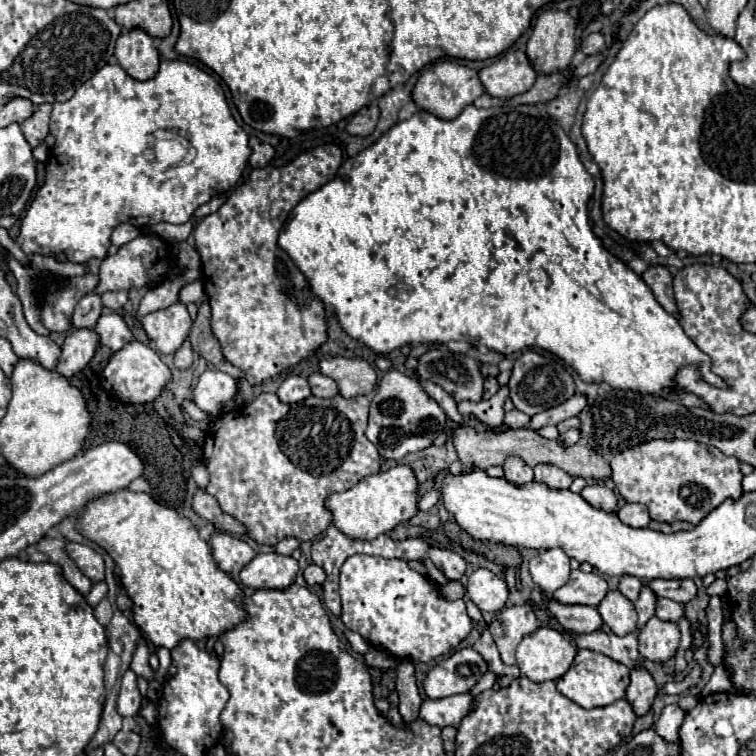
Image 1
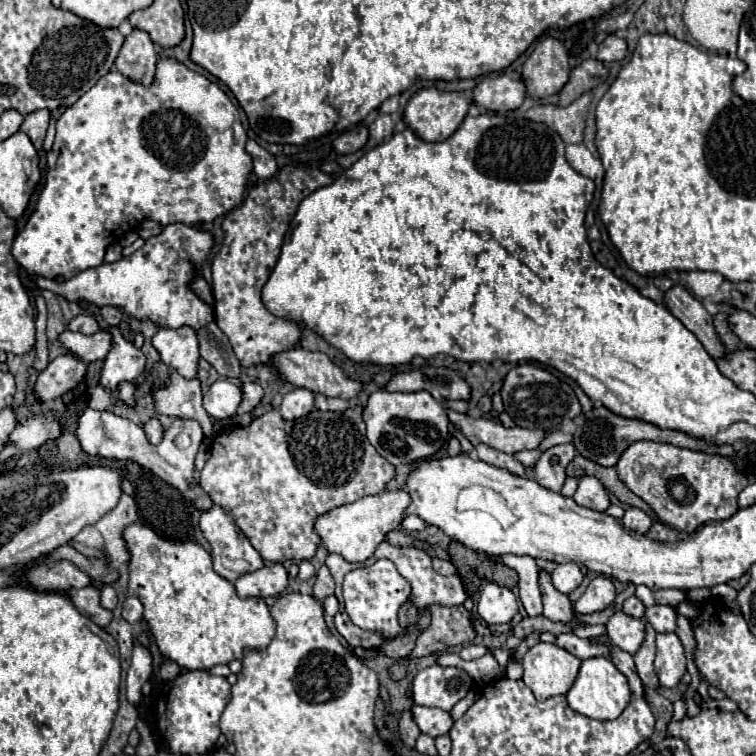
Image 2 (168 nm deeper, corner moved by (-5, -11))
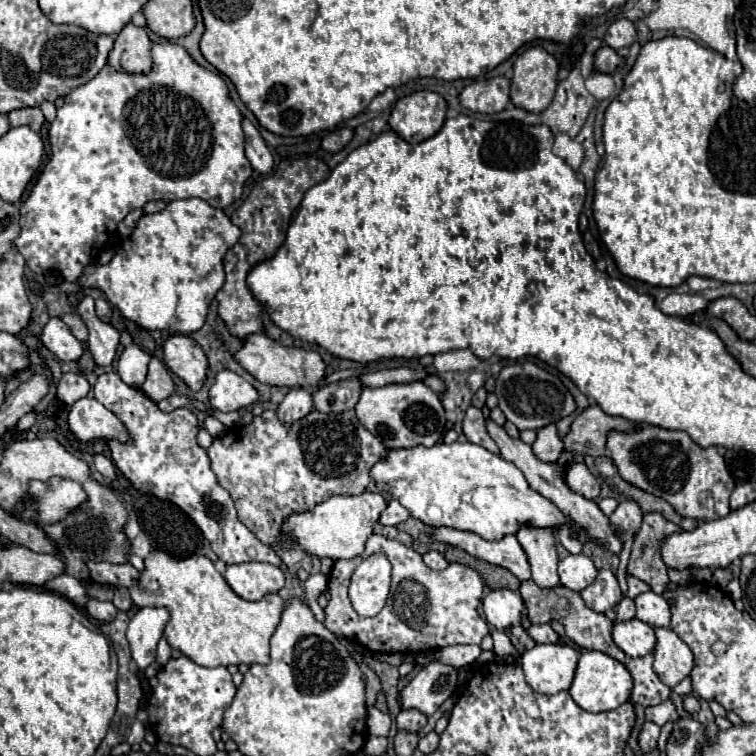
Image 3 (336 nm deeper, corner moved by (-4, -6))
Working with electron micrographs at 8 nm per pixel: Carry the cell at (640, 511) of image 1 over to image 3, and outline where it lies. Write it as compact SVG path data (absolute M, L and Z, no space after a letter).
M633 500L621 502L621 504L615 508L615 512L609 516L613 528L615 528L621 536L635 534L635 532L641 528L641 518L643 518L643 512L641 512L639 504L633 502Z

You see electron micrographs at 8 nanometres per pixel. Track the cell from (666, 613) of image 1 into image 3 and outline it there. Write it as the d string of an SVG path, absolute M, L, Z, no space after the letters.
M651 590L643 592L635 598L635 606L637 606L637 618L641 622L647 622L651 626L669 626L671 610L663 596Z

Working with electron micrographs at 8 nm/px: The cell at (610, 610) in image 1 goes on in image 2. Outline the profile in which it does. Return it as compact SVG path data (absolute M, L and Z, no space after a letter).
M616 611L606 623L606 633L612 645L634 655L644 641L644 621L624 615L624 611Z

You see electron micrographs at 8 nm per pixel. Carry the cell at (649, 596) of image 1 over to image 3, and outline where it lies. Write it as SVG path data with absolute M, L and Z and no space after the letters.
M647 654L643 658L633 658L627 662L627 670L633 676L633 692L631 692L631 702L641 704L643 708L647 706L657 706L665 700L669 700L671 688L665 686L655 670L653 670L653 656Z

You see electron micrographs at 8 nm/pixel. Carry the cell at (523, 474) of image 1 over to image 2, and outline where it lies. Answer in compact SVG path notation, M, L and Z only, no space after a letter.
M478 445L478 457L494 467L500 467L500 469L506 469L518 477L526 477L526 467L512 455L506 455L506 453L500 453L492 447L486 447L486 445Z

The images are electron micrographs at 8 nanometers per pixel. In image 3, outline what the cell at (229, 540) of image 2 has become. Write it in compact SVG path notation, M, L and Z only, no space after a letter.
M117 372L99 374L91 386L95 400L99 400L107 410L111 410L125 426L129 440L119 442L115 438L107 440L115 466L121 474L143 494L153 494L159 500L177 504L187 512L193 522L201 528L203 536L209 540L213 552L225 564L241 562L269 562L281 566L281 558L269 550L259 538L239 522L235 504L229 492L217 482L217 476L211 470L209 456L205 448L197 444L197 434L201 424L189 408L177 408L173 412L161 412L151 398L147 398L139 388L127 386Z

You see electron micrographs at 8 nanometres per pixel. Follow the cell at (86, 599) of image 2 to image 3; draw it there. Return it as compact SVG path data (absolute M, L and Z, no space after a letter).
M95 598L87 602L87 612L91 618L95 618L99 622L111 622L117 616L117 608L113 606L113 602L101 602Z

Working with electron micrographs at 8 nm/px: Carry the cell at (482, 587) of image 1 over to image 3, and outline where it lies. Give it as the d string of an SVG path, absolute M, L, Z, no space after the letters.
M507 588L491 590L483 598L483 612L491 626L495 626L497 630L509 630L511 626L521 624L523 600L519 594Z

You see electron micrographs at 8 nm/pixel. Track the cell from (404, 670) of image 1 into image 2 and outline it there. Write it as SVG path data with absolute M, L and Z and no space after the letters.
M404 709L404 711L402 711L402 717L400 717L400 723L398 723L398 729L400 729L400 737L402 737L404 745L414 747L416 737L420 735L420 729L416 727L416 721L412 719L412 711L410 711L410 709Z

